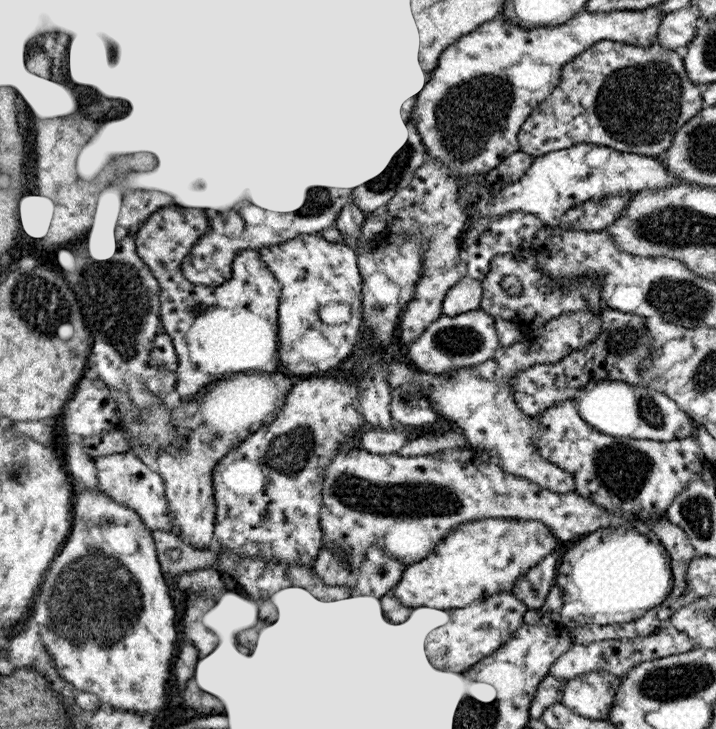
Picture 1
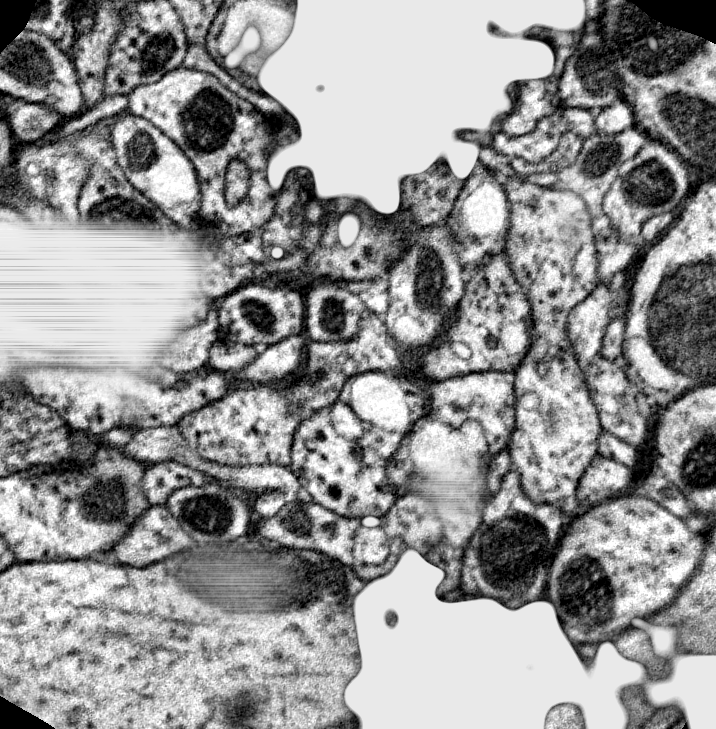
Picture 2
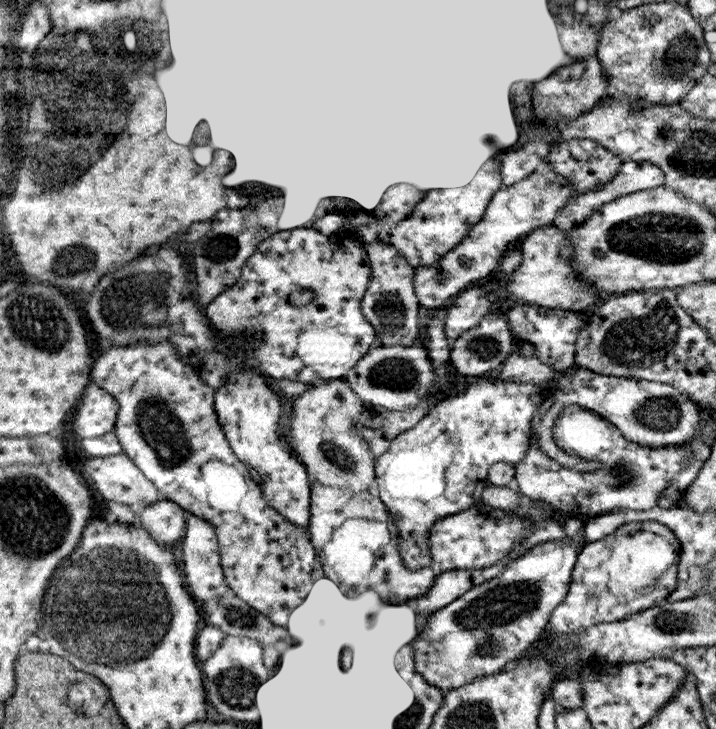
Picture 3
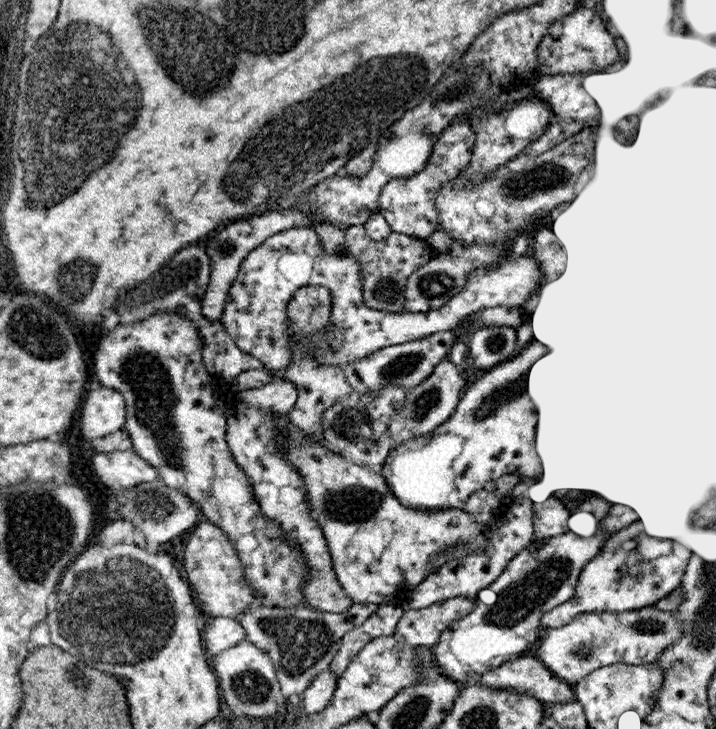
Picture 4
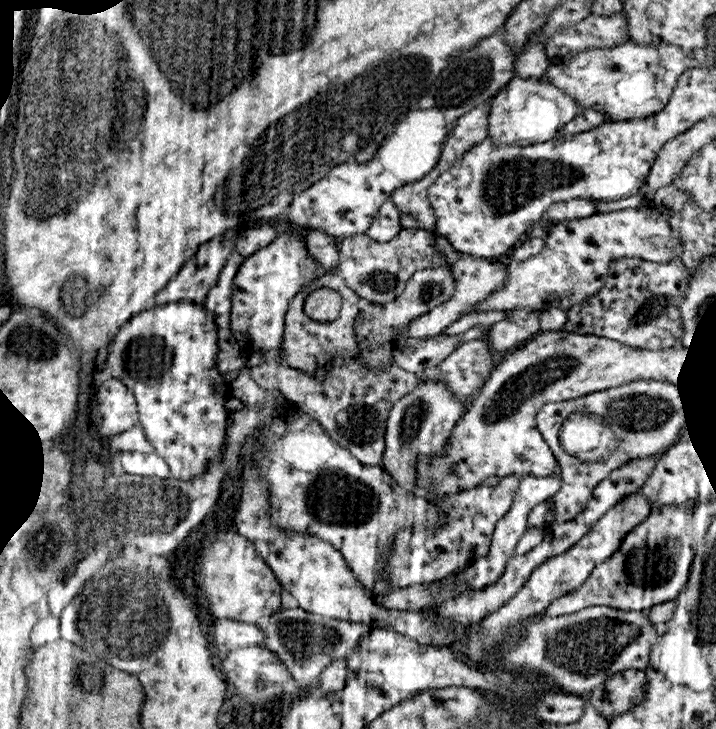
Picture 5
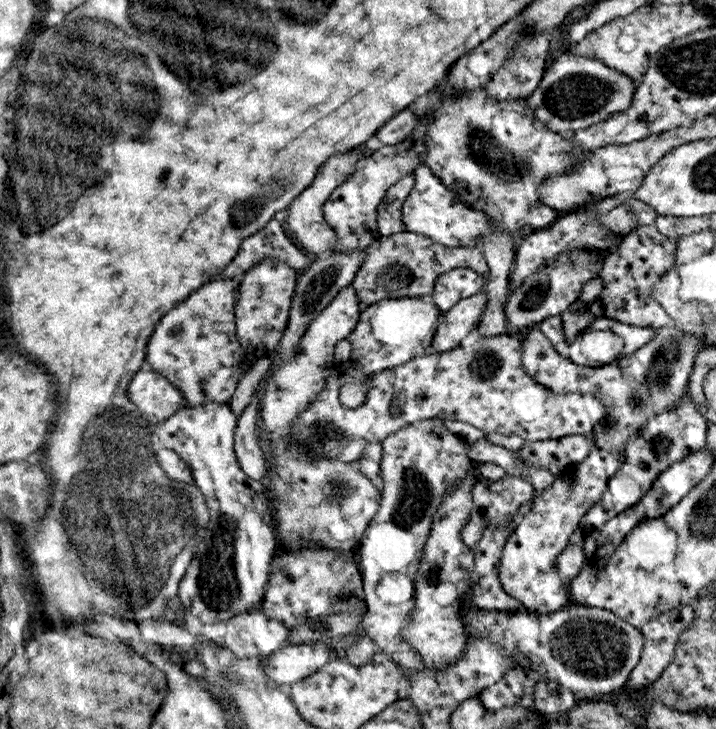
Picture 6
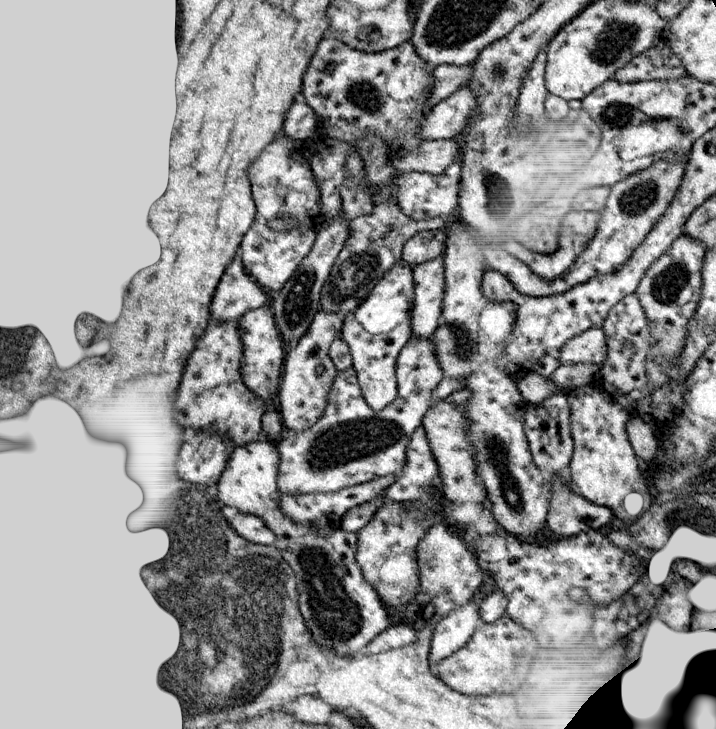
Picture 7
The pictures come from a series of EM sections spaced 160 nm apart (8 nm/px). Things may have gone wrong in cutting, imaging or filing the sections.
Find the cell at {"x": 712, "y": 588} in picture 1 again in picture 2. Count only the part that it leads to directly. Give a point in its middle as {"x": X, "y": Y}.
{"x": 198, "y": 2}

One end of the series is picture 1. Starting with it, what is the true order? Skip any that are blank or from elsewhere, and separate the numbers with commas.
1, 2, 3, 4, 5, 6, 7

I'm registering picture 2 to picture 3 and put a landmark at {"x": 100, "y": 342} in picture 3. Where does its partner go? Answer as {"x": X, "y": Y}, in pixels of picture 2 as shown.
{"x": 555, "y": 533}

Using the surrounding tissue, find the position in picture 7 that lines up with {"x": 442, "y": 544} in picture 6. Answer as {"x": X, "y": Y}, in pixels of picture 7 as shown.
{"x": 510, "y": 492}

